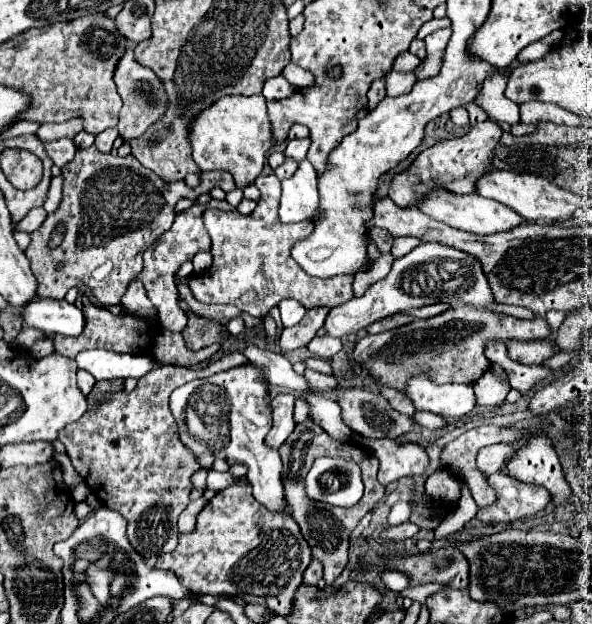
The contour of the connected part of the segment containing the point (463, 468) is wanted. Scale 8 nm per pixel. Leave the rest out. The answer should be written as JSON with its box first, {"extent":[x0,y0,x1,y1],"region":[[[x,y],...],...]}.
{"extent":[439,425,529,507],"region":[[[485,425],[485,427],[477,427],[477,429],[471,429],[471,431],[465,431],[463,435],[459,435],[457,439],[453,439],[451,443],[445,445],[443,453],[441,453],[441,467],[439,469],[447,469],[453,477],[459,477],[471,491],[471,497],[475,499],[477,507],[487,507],[487,505],[493,505],[497,501],[497,493],[495,489],[487,483],[487,475],[481,473],[475,465],[475,455],[481,447],[485,445],[491,445],[491,443],[515,443],[515,441],[521,441],[529,435],[529,429],[525,427],[513,427],[513,425],[505,425],[505,427],[499,427],[499,425]]]}

